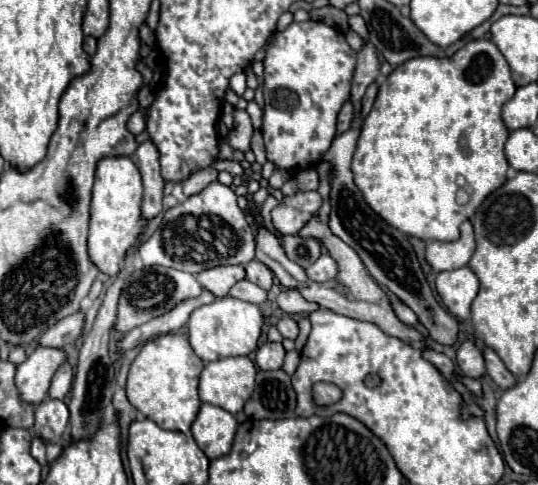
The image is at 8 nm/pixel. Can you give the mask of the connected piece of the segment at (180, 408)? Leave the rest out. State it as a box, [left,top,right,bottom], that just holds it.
[127,334,203,434]

